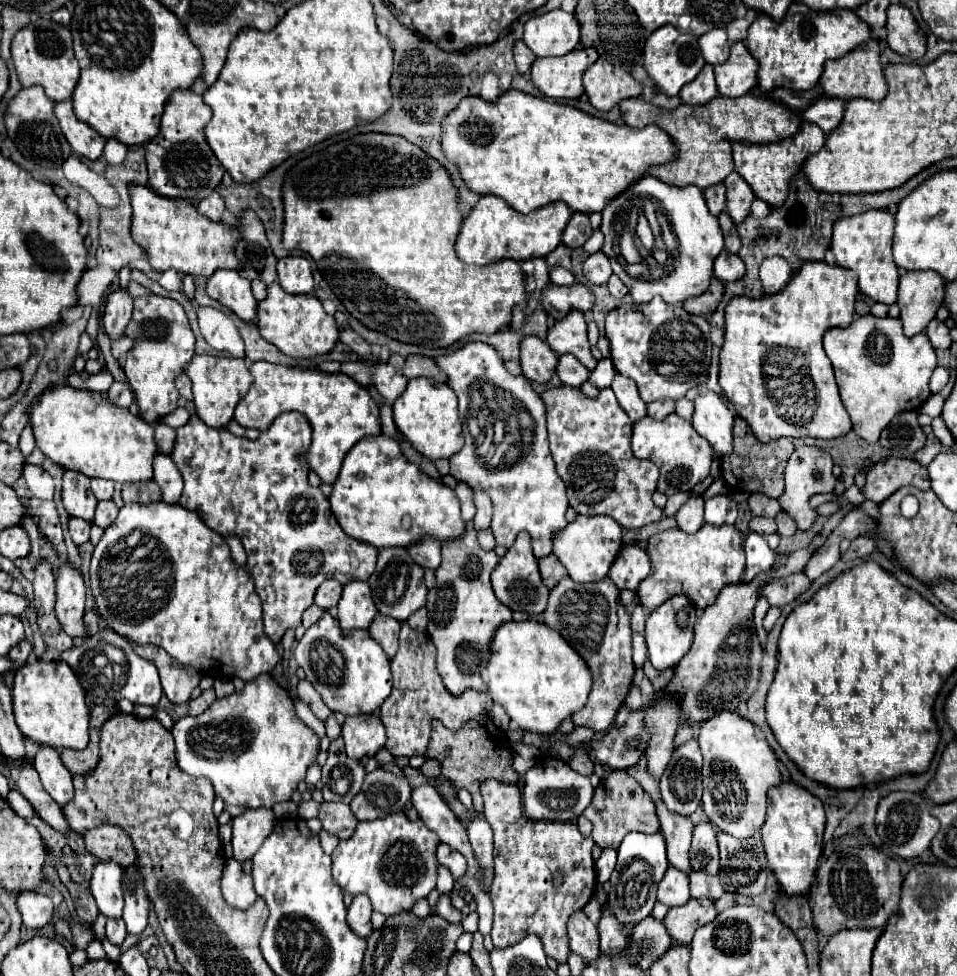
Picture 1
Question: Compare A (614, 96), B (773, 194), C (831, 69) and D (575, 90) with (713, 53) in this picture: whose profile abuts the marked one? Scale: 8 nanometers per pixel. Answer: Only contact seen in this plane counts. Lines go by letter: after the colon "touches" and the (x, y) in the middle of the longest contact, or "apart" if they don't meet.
A: apart
B: apart
C: apart
D: apart

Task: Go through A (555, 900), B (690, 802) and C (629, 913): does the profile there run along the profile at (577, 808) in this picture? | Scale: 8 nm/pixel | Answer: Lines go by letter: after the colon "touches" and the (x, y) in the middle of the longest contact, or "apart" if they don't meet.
A: touches (539, 819)
B: apart
C: apart

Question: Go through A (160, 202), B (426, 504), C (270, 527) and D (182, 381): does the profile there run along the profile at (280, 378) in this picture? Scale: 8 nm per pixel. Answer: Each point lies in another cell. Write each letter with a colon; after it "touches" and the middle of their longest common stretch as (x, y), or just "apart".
A: apart
B: touches (348, 451)
C: touches (309, 428)
D: apart

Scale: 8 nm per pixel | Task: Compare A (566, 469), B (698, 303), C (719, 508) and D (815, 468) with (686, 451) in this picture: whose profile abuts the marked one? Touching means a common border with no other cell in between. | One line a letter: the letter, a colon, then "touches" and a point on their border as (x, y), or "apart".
A: touches (644, 458)
B: apart
C: apart
D: apart

